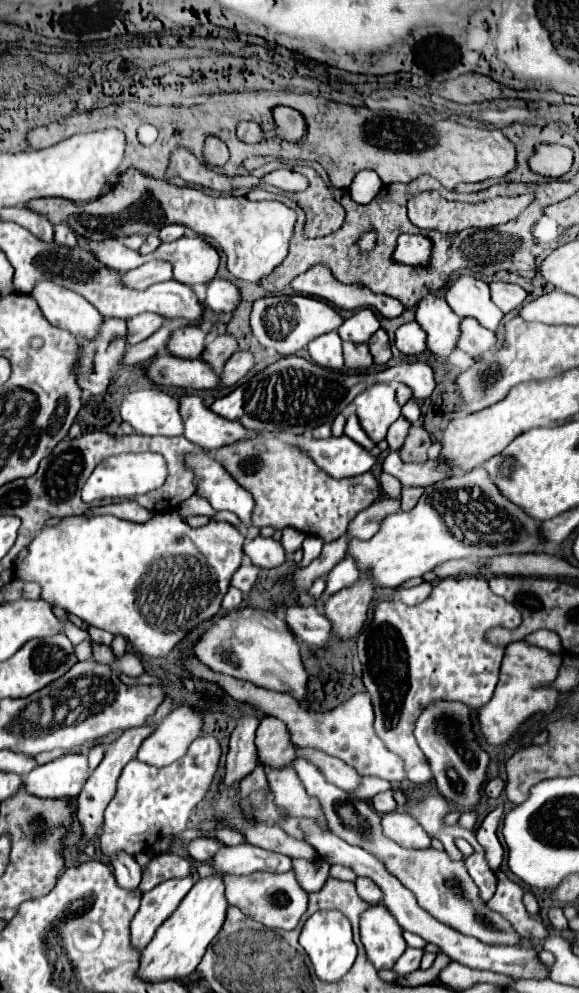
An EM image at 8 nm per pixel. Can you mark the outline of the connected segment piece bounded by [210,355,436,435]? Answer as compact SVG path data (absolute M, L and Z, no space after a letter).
M290 355L290 357L280 357L276 363L256 373L250 381L234 387L232 393L228 393L226 397L216 399L210 409L226 419L240 421L244 427L252 431L262 431L262 433L286 431L292 435L302 435L302 433L310 433L318 425L324 425L324 423L332 425L336 415L342 413L342 409L356 395L360 395L366 387L374 383L386 383L386 381L400 381L408 385L414 393L414 399L430 397L436 387L434 373L430 365L424 361L398 363L394 367L388 367L386 371L378 371L370 375L364 375L364 373L342 375L342 371L324 369L312 361Z

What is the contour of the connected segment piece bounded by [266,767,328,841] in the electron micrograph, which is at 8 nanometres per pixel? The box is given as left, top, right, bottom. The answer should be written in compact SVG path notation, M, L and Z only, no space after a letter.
M292 767L284 769L266 769L266 777L270 783L270 789L276 799L276 807L280 811L288 811L288 819L280 823L280 827L294 839L304 841L304 833L300 831L300 819L316 819L328 827L324 819L324 811L320 811L320 803L312 799L306 791L304 785L298 781L300 777Z

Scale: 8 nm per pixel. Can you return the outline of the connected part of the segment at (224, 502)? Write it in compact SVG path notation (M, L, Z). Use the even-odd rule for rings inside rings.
M196 451L192 455L184 455L182 463L194 473L198 497L208 499L216 511L232 511L246 525L252 525L252 495L244 491L244 487L240 487L218 461L214 461L206 451Z

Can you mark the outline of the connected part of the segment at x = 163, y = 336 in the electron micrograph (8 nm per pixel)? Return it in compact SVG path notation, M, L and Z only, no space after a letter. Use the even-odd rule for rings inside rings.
M170 327L158 329L148 339L144 339L144 341L128 347L128 351L124 353L124 359L120 363L126 365L126 367L134 367L134 365L140 365L140 363L148 361L150 357L154 357L154 355L158 355L158 353L164 351L164 347L168 343L168 337L170 337Z

